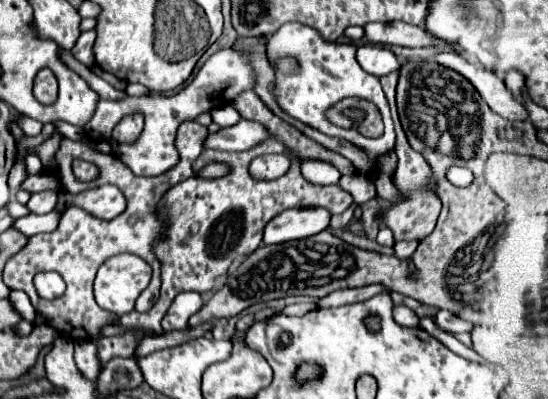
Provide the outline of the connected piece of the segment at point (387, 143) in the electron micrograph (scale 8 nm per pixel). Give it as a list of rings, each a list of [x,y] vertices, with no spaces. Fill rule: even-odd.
[[[284,23],[268,39],[268,57],[270,57],[272,63],[276,63],[282,57],[292,57],[298,63],[298,69],[294,73],[280,73],[276,69],[276,81],[272,83],[272,95],[278,103],[278,107],[286,115],[326,133],[330,137],[350,141],[352,145],[364,149],[364,153],[368,155],[368,159],[372,163],[376,163],[380,155],[386,155],[388,151],[394,149],[394,127],[392,127],[392,119],[390,119],[388,101],[384,97],[384,91],[380,87],[378,77],[368,75],[358,65],[354,43],[330,43],[330,41],[324,41],[312,27],[298,25],[298,23]],[[344,97],[364,97],[364,99],[372,101],[374,105],[378,105],[382,119],[384,119],[384,135],[378,137],[378,139],[368,139],[368,137],[362,137],[356,131],[344,131],[344,129],[328,123],[324,119],[324,111],[334,101],[340,101]]]

